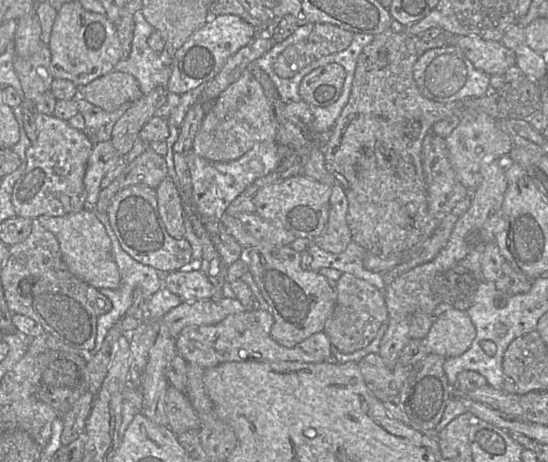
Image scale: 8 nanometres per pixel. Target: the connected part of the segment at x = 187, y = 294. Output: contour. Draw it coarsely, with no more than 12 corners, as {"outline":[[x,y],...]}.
{"outline":[[201,269],[164,274],[183,301],[208,300],[214,288]]}

